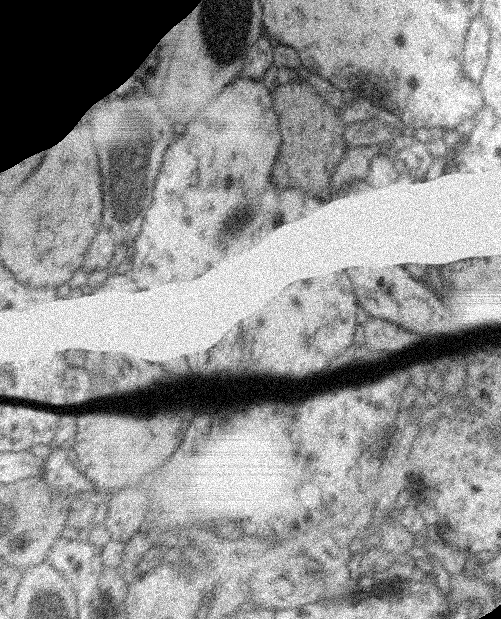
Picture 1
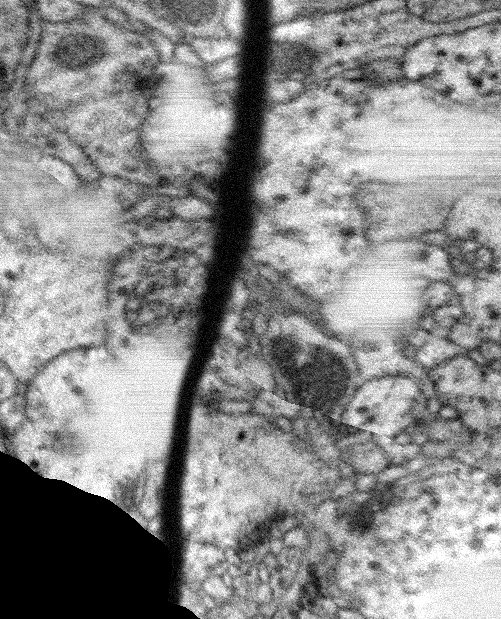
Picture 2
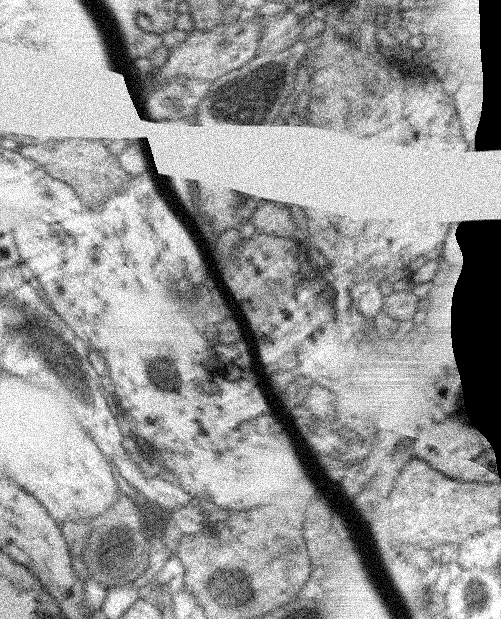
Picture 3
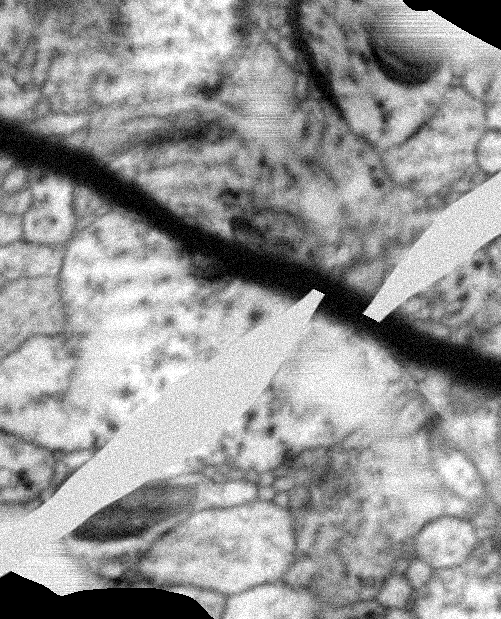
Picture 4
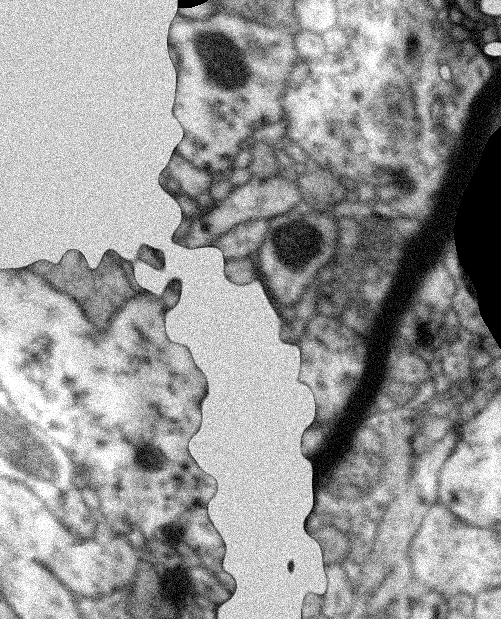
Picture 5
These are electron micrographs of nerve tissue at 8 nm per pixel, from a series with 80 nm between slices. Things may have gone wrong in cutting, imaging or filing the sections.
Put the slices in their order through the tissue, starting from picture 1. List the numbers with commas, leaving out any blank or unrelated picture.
1, 4, 5, 3, 2

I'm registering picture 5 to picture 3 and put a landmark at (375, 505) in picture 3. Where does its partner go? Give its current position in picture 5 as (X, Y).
(394, 548)

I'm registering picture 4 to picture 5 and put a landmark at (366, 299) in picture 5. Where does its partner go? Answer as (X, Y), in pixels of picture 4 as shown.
(117, 121)

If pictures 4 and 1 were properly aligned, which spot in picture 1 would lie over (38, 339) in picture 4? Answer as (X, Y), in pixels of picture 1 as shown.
(275, 157)

